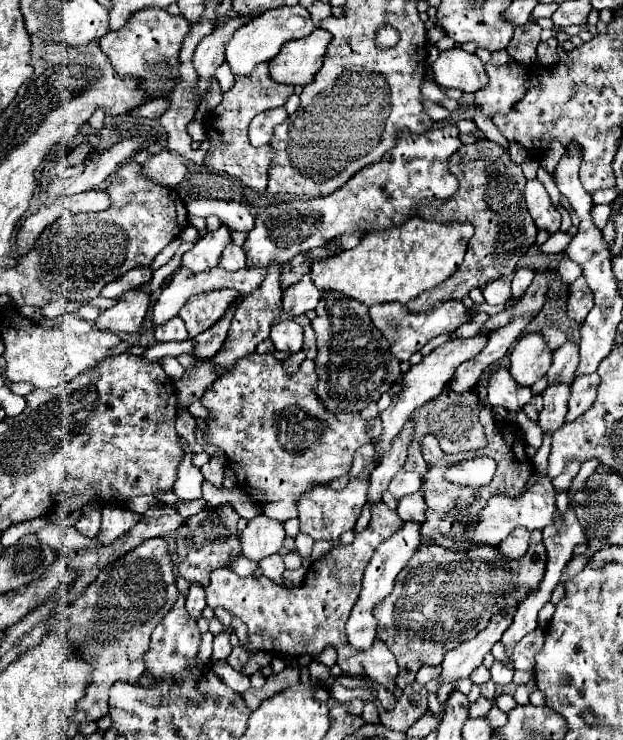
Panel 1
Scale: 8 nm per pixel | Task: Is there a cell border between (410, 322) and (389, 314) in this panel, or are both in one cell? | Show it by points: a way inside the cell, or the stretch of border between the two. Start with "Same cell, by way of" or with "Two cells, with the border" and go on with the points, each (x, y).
Same cell, by way of (398, 320)

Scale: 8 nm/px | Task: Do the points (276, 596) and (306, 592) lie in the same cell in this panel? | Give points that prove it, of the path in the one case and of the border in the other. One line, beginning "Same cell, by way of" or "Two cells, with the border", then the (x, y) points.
Same cell, by way of (283, 594)

